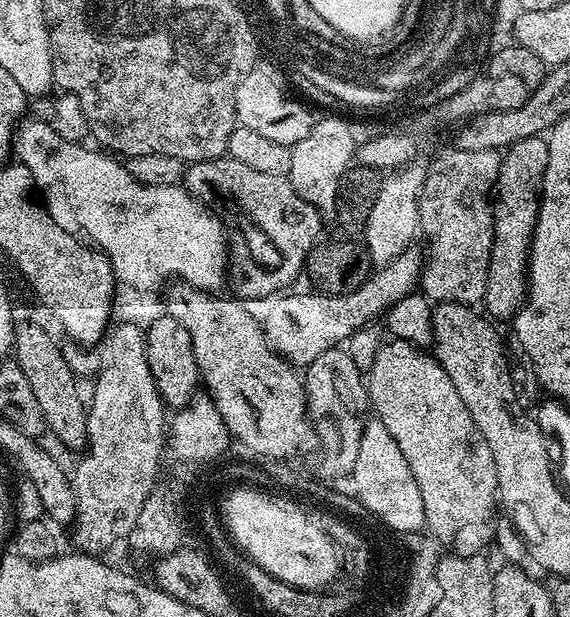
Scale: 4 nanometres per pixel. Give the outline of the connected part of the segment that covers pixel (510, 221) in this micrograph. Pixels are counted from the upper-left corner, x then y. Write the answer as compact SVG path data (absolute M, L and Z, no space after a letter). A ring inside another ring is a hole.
M546 136L521 139L507 146L502 154L501 171L493 190L493 247L489 255L489 271L483 301L492 318L510 322L527 300L531 244L539 218L539 198L545 167L549 167Z

